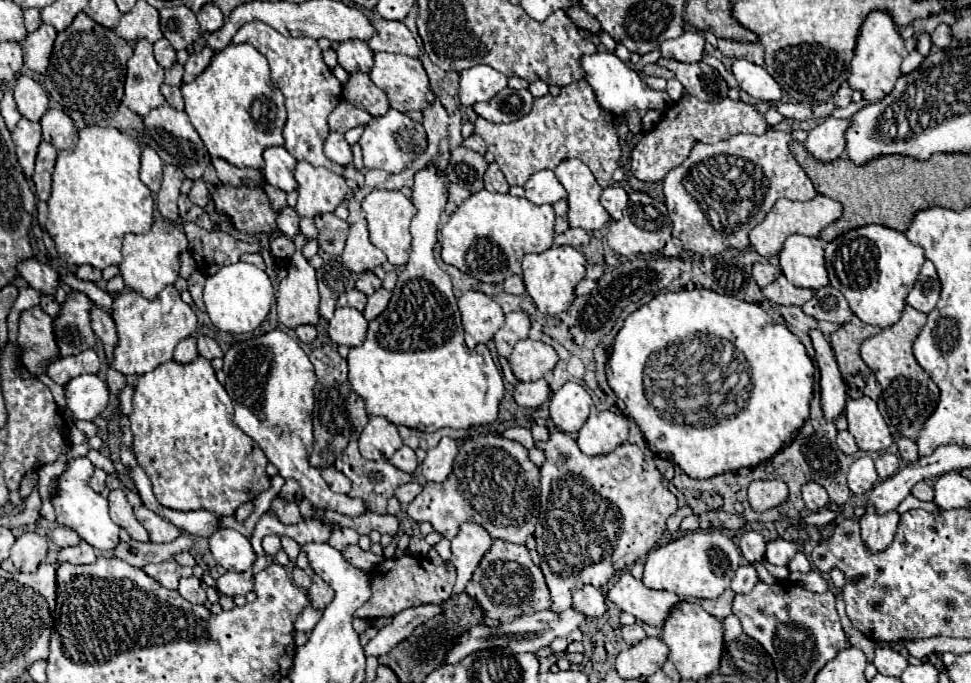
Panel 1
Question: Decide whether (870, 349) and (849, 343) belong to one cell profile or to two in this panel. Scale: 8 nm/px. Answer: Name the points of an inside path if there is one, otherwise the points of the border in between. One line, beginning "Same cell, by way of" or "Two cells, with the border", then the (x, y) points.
Two cells, with the border (877, 401), (881, 395), (882, 388), (879, 382), (877, 382), (873, 371), (863, 362), (860, 355), (860, 347), (867, 338), (880, 334), (882, 329)

